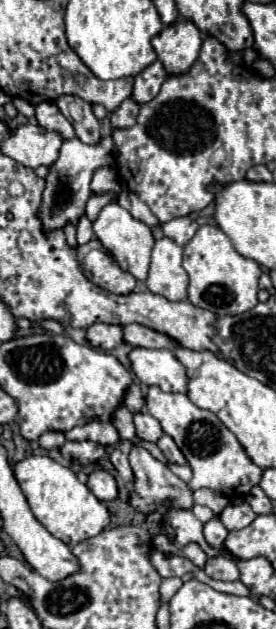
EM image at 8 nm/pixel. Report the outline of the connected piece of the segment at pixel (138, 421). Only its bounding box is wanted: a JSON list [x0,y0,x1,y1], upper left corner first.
[134,412,164,442]

